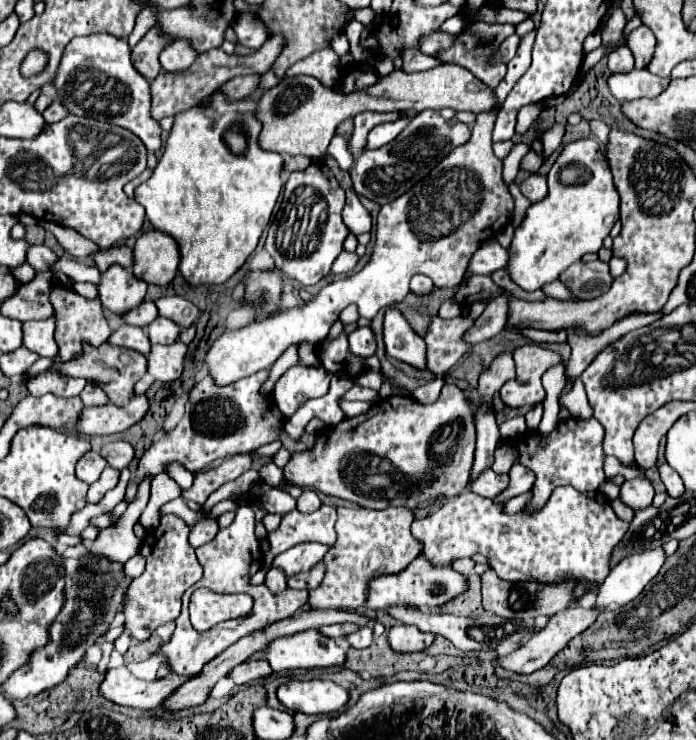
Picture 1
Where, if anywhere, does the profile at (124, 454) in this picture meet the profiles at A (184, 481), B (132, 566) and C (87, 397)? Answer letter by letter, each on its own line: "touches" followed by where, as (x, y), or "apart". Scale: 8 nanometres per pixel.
A: apart
B: apart
C: apart

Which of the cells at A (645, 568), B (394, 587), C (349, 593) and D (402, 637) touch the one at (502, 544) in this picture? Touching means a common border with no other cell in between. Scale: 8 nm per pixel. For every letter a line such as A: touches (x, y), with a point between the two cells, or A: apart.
A: touches (604, 578)
B: touches (431, 564)
C: touches (414, 537)
D: apart

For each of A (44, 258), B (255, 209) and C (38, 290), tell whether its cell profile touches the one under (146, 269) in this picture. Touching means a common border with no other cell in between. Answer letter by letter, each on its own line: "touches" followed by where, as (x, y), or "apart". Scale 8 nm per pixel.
A: apart
B: touches (175, 241)
C: apart

